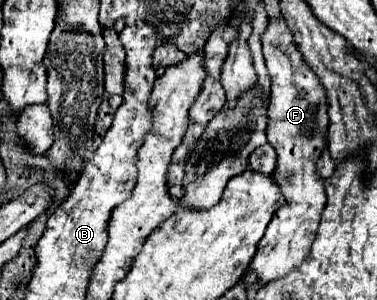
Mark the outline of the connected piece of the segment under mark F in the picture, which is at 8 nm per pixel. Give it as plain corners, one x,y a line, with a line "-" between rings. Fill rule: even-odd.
283,16
269,18
261,42
265,64
273,78
271,102
267,110
267,142
277,152
277,166
271,178
285,198
285,204
273,214
265,236
259,240
257,254
251,262
253,274
261,284
265,284
277,276
285,276
289,268
301,264
301,260
309,254
309,244
317,232
319,216
327,202
323,180
317,174
317,160
321,158
327,140
329,104
321,80
303,60
293,40
293,32

